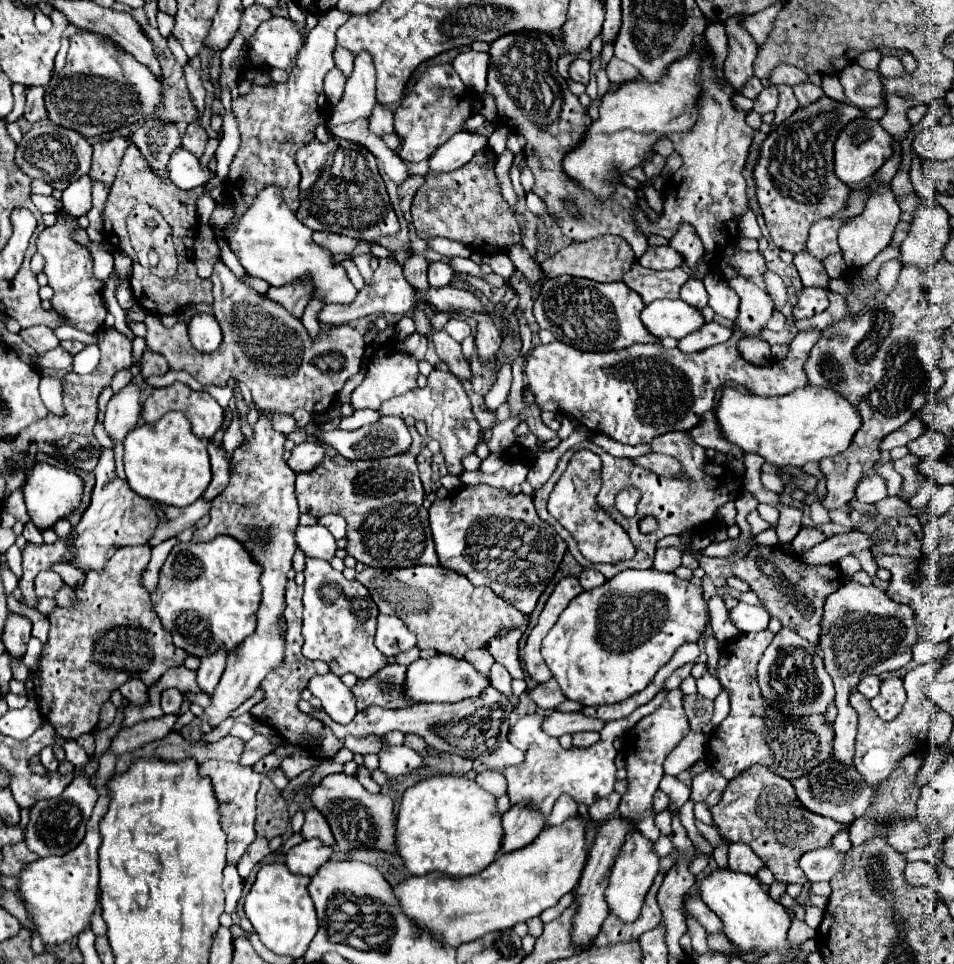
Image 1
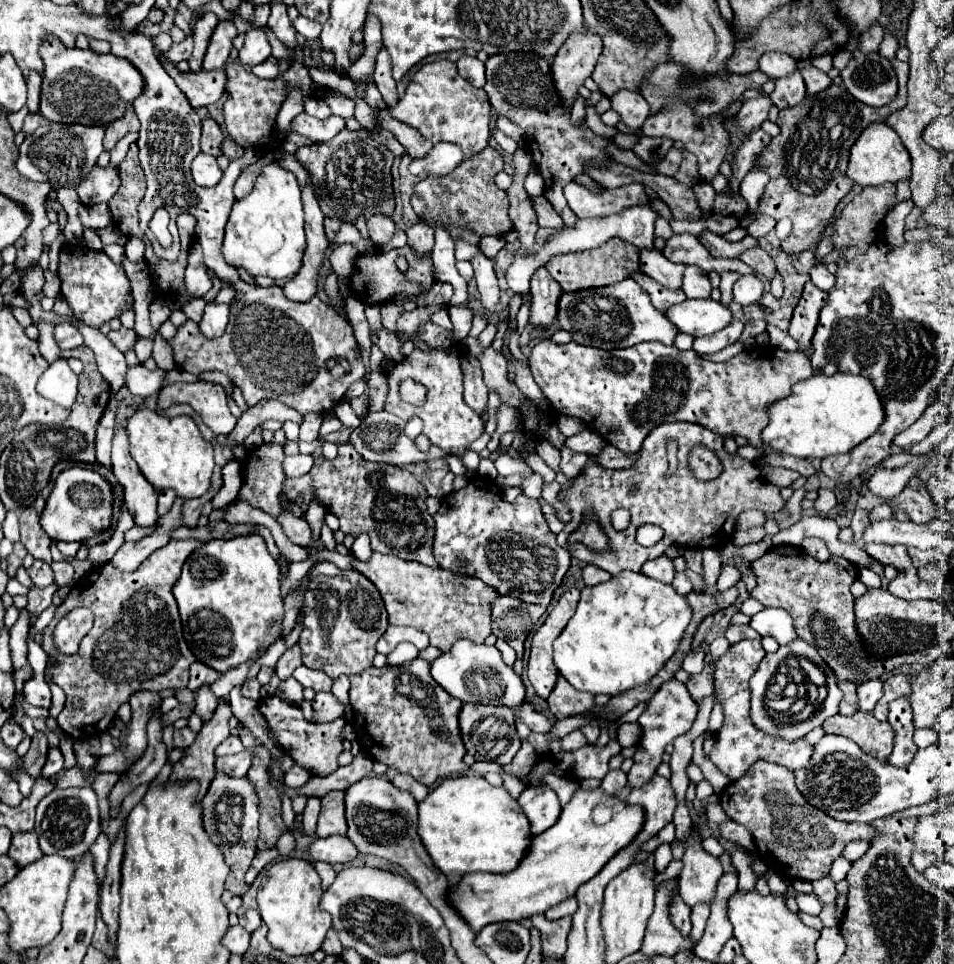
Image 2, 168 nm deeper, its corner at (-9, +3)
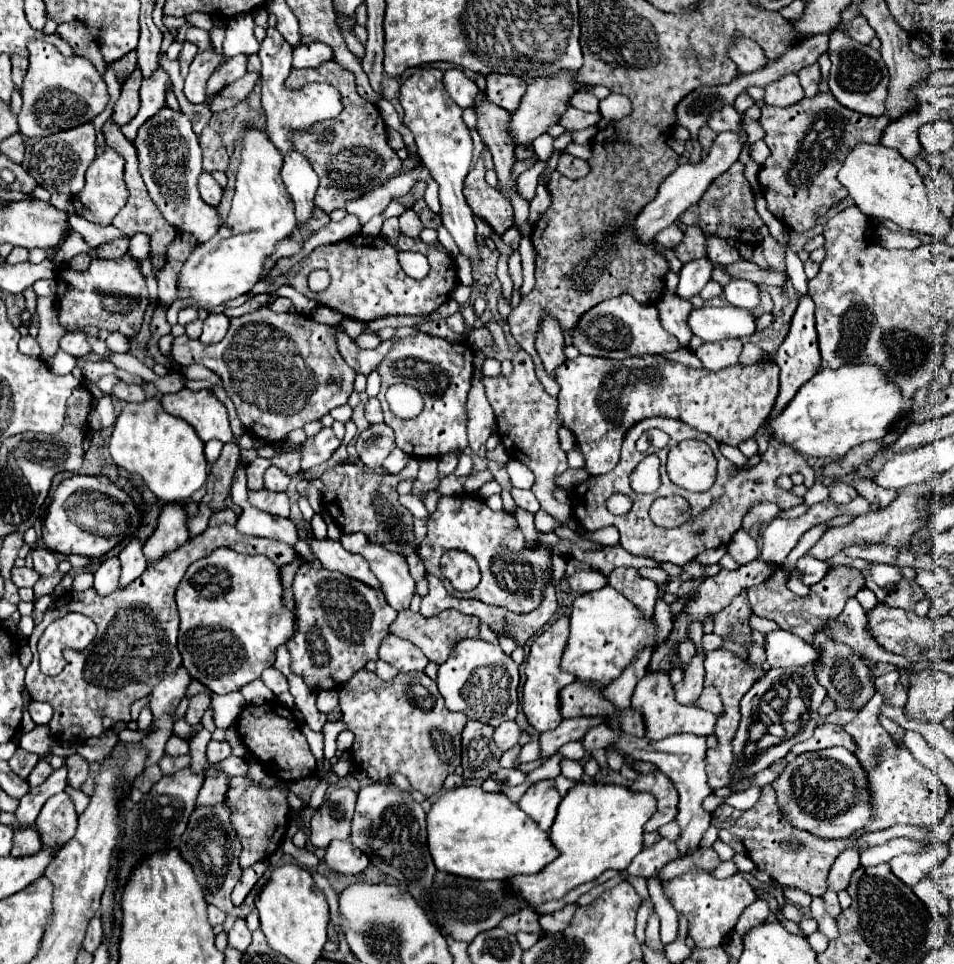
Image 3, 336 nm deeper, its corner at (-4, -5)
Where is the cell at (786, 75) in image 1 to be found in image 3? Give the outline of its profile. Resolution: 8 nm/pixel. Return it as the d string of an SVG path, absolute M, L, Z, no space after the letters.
M734 41L730 57L738 65L740 73L754 73L768 65L768 57L762 49L758 49L758 45L754 45L754 41Z

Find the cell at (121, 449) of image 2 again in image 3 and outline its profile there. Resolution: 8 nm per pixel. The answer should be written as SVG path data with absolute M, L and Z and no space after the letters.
M138 537L130 539L130 543L120 551L118 559L122 561L120 587L126 587L130 581L134 581L134 577L138 577L138 573L146 569L146 555L142 551L142 541Z

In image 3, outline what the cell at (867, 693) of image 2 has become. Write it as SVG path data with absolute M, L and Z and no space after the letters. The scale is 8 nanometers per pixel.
M836 709L830 717L826 717L824 721L828 721L828 723L836 723L836 725L846 725L846 723L850 723L854 717L858 715L858 709Z

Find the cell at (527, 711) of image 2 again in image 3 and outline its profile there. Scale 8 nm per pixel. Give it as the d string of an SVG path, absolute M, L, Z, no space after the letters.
M504 721L502 725L496 727L494 731L494 741L498 743L498 747L502 751L508 751L510 747L514 747L520 739L522 731L520 731L520 725L516 721Z

